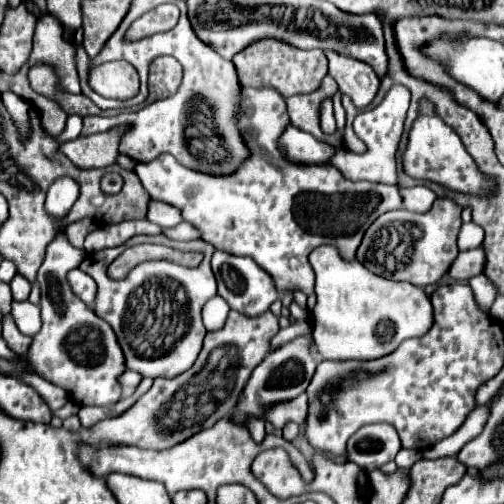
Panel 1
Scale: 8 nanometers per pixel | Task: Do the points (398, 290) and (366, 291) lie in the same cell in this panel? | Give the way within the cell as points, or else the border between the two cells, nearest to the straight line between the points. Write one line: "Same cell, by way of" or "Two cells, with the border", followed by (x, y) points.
Same cell, by way of (381, 297)

